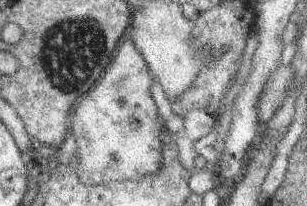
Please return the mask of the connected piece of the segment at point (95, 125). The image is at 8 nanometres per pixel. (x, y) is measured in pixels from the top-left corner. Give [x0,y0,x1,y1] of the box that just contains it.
[70,40,162,186]

